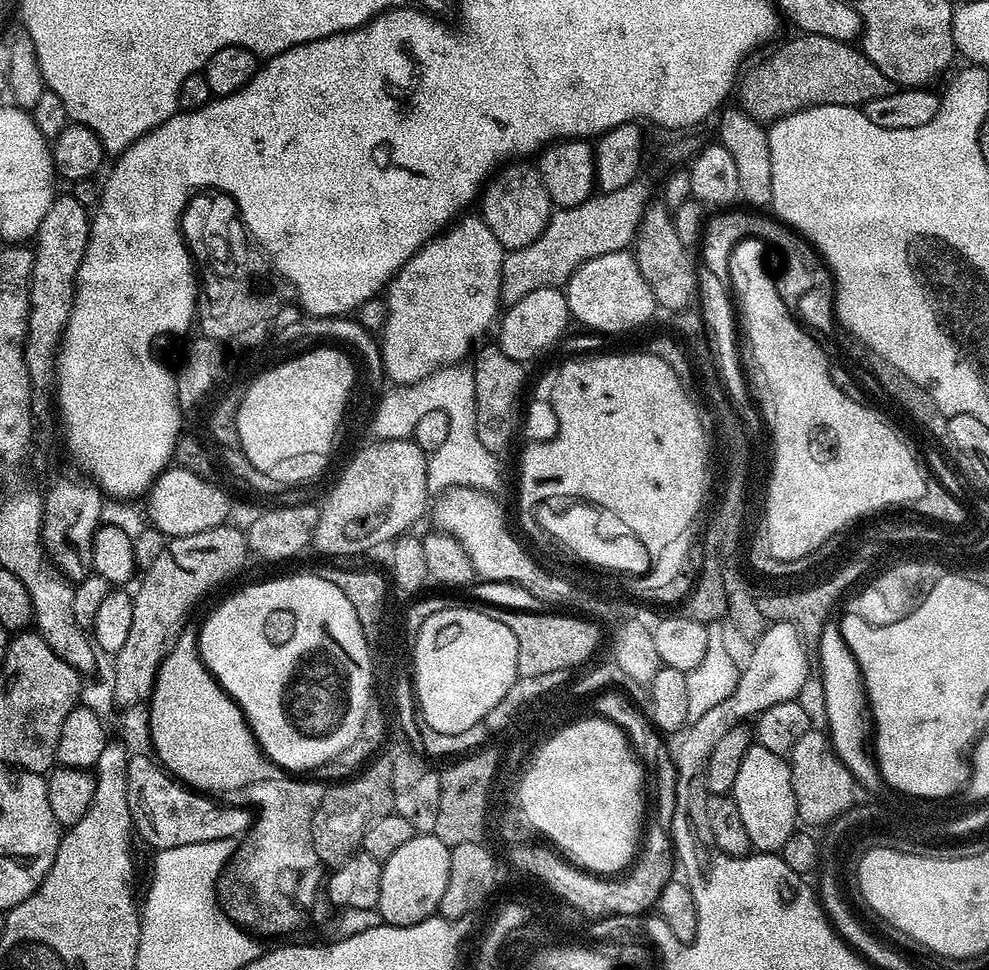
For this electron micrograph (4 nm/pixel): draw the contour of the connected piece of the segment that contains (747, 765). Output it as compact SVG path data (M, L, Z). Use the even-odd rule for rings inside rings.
M759 746L749 747L742 758L742 766L738 766L738 778L734 778L734 786L730 793L731 799L737 804L738 814L742 816L742 823L749 834L751 847L760 854L779 853L782 846L791 838L798 828L796 803L794 802L794 786L792 785L792 770L788 767L785 757L770 754L770 750Z

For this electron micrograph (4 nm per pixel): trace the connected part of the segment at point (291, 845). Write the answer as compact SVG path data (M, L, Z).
M282 770L270 780L256 782L254 786L234 786L226 792L219 792L215 797L233 806L260 808L260 816L258 812L248 831L237 843L236 852L228 861L218 881L219 891L227 892L224 904L228 917L257 938L288 934L304 920L303 914L296 912L296 900L290 894L292 881L286 876L286 862L290 862L292 868L296 866L300 873L302 866L309 870L317 867L318 861L308 858L315 856L311 841L311 824L325 789L323 783L313 782L308 778L297 778Z

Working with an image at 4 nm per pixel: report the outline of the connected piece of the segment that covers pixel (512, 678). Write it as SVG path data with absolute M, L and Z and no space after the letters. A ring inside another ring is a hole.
M446 606L415 629L415 648L411 654L411 671L414 673L414 699L423 723L443 736L469 732L491 714L502 701L511 684L517 680L518 642L510 634L510 626L502 626L498 618L490 618L479 607L452 608Z

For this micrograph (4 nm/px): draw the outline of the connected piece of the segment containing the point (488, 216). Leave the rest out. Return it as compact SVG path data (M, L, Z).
M512 162L505 165L483 189L480 203L483 220L505 251L521 249L528 246L542 234L554 211L554 205L546 193L545 184L539 171L528 162Z

